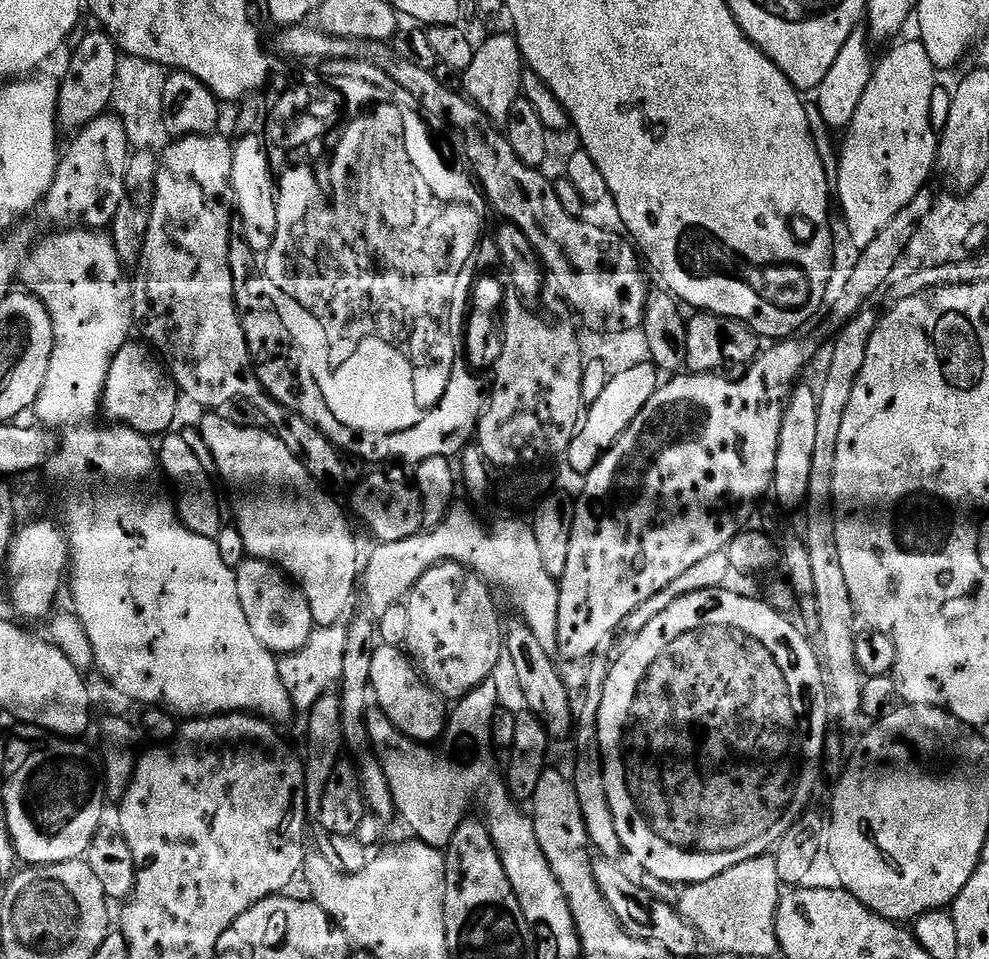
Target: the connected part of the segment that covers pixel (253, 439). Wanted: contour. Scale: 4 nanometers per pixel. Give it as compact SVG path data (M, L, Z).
M204 414L200 420L199 439L202 444L204 439L203 447L206 452L208 447L207 455L210 460L212 455L211 463L214 468L216 463L215 471L218 476L220 471L221 476L219 479L224 479L232 491L232 500L236 503L234 524L242 534L242 542L246 542L248 556L257 560L269 560L299 584L310 602L310 610L317 625L341 623L345 619L343 616L349 615L348 607L352 604L352 595L355 592L357 595L358 577L362 572L360 556L356 553L356 536L352 533L343 510L328 497L331 495L327 491L314 487L308 467L280 441L275 432L263 427L247 428L244 424L235 424L220 415L224 414Z

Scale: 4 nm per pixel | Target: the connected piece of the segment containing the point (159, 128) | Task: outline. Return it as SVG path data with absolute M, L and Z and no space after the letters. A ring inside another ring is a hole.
M137 56L119 57L113 90L113 105L118 109L121 120L126 126L129 145L135 150L150 150L155 154L163 152L171 143L172 137L166 129L162 113L162 94L167 75L159 64Z

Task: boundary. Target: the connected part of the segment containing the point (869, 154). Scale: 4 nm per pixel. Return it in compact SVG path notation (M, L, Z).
M912 38L912 40L901 39L899 42L901 44L893 43L888 53L884 57L877 59L875 61L874 67L872 69L872 77L870 82L866 86L866 94L862 94L862 102L858 102L858 110L854 110L854 118L848 123L846 131L843 133L844 145L840 148L840 161L836 164L836 172L834 168L834 192L840 195L840 208L844 211L844 220L848 223L848 236L852 239L852 244L856 247L856 250L862 250L866 246L869 246L870 242L874 238L878 237L887 225L889 225L890 220L894 218L896 214L907 203L911 202L919 191L929 183L928 175L934 172L937 167L936 163L936 149L938 147L938 132L932 127L930 118L930 106L931 99L933 97L933 91L936 85L938 85L938 70L930 62L930 54L926 54L926 46L921 42L919 38Z

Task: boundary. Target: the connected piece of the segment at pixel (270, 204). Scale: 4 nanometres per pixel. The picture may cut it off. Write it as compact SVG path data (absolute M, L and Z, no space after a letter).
M250 133L241 137L232 149L231 182L234 197L234 208L238 213L238 224L244 227L243 240L250 250L258 254L267 254L270 246L274 246L274 234L278 230L278 210L276 209L277 189L268 180L266 161L269 159L268 148L262 148L265 137L261 133Z

